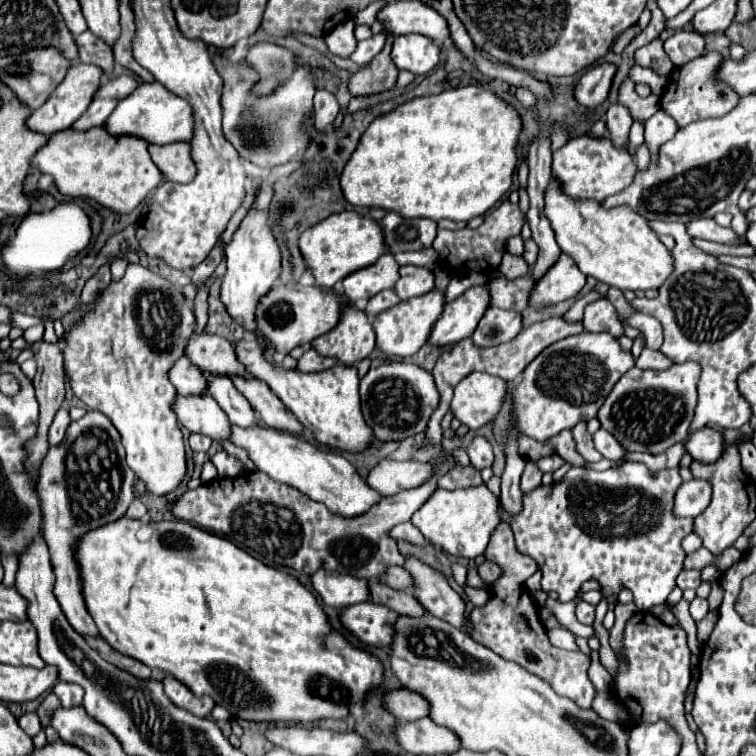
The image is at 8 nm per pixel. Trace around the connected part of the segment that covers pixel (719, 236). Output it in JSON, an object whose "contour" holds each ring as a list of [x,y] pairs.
{"contour":[[[698,219],[686,225],[686,231],[692,237],[706,239],[706,241],[716,241],[716,243],[726,243],[726,245],[738,245],[740,235],[732,233],[732,227],[722,227],[714,219]]]}

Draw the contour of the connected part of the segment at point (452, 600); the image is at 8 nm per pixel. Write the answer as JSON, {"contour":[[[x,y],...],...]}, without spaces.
{"contour":[[[408,559],[404,567],[410,571],[410,575],[416,581],[414,595],[416,599],[426,607],[426,611],[458,629],[466,625],[464,615],[464,601],[460,595],[448,585],[448,581],[428,565]]]}

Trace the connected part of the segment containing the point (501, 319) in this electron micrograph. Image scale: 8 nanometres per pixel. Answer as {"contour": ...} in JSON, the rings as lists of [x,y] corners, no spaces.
{"contour":[[[488,307],[484,317],[480,319],[472,341],[480,347],[500,345],[514,339],[522,331],[522,317],[516,311],[504,311],[496,307]]]}

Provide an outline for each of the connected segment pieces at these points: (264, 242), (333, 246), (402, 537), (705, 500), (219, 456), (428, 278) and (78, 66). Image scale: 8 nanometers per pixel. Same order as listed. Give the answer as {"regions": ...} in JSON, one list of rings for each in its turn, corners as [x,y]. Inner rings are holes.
{"regions":[[[[254,203],[246,209],[244,219],[240,221],[236,233],[232,235],[232,241],[226,245],[226,275],[222,281],[222,301],[232,317],[240,317],[246,331],[254,333],[258,337],[258,329],[254,323],[254,309],[262,295],[266,295],[274,281],[280,275],[280,261],[282,251],[278,247],[278,241],[272,233],[272,221],[270,221],[270,209],[258,209]]],[[[342,211],[330,215],[322,223],[306,229],[300,235],[298,245],[308,267],[312,267],[312,273],[320,287],[334,287],[350,273],[378,261],[378,257],[388,251],[386,241],[382,241],[382,225],[376,223],[372,217],[364,217],[356,211]]],[[[406,521],[406,523],[400,523],[400,525],[396,525],[394,529],[390,529],[390,537],[394,539],[394,541],[408,541],[408,543],[412,543],[412,545],[426,545],[426,541],[422,539],[422,535],[416,531],[416,527],[410,523],[410,521]]],[[[694,479],[682,483],[674,497],[674,513],[680,517],[698,517],[710,503],[710,483]]],[[[226,451],[214,453],[214,455],[210,457],[210,461],[212,461],[214,467],[218,469],[218,475],[220,475],[220,477],[236,477],[238,473],[244,471],[242,463],[240,463],[236,457],[228,455]]],[[[416,265],[400,267],[400,279],[394,287],[400,301],[408,301],[412,297],[426,295],[432,289],[434,289],[434,275],[428,269],[416,267]]],[[[72,63],[64,81],[54,89],[54,93],[44,101],[42,107],[38,107],[36,111],[32,111],[32,115],[26,119],[26,127],[30,127],[30,131],[34,133],[42,133],[42,135],[52,135],[58,133],[66,127],[70,127],[90,105],[94,91],[100,85],[100,77],[102,77],[102,69],[94,67],[94,65],[84,65],[84,63]]]]}

